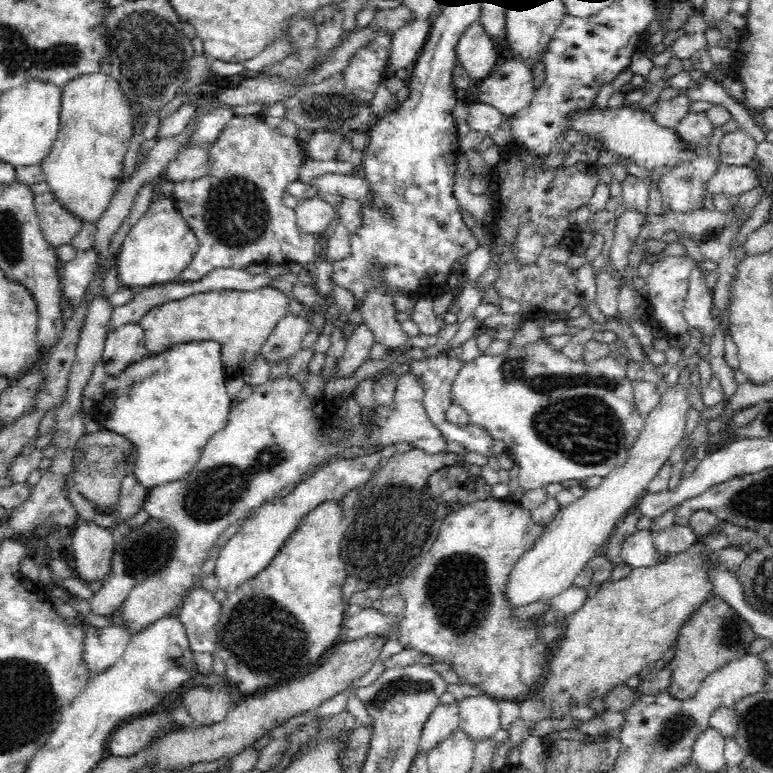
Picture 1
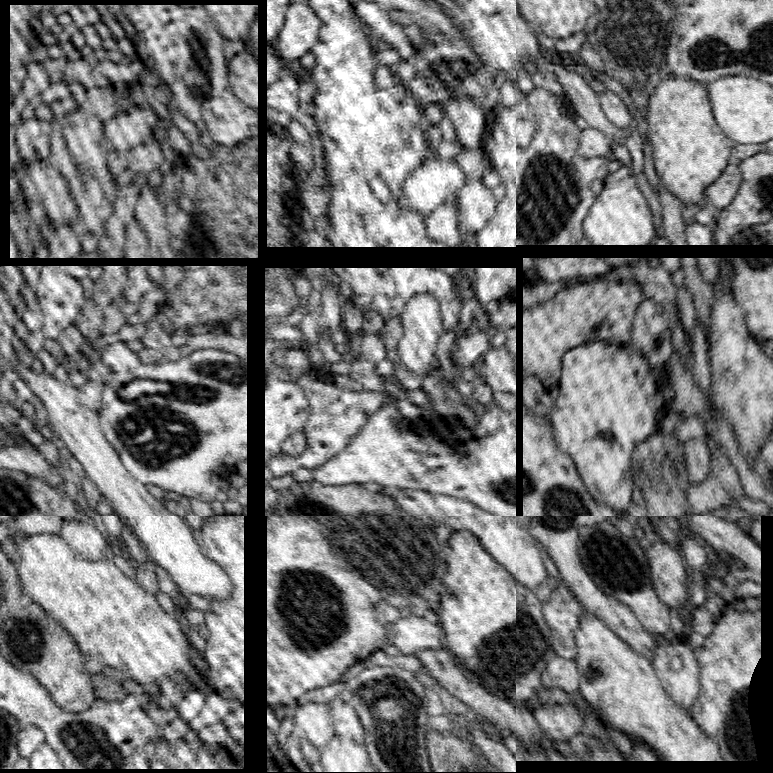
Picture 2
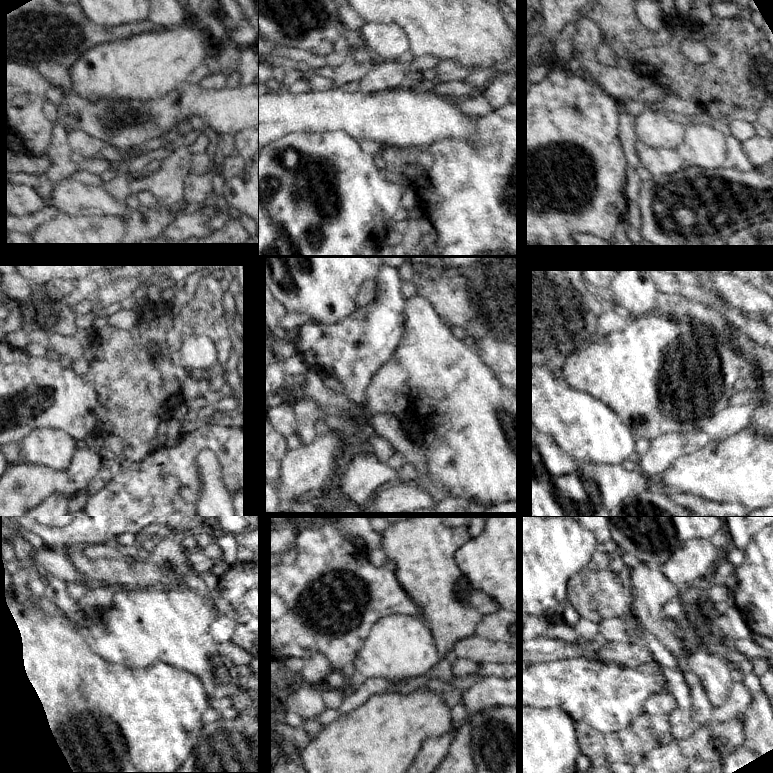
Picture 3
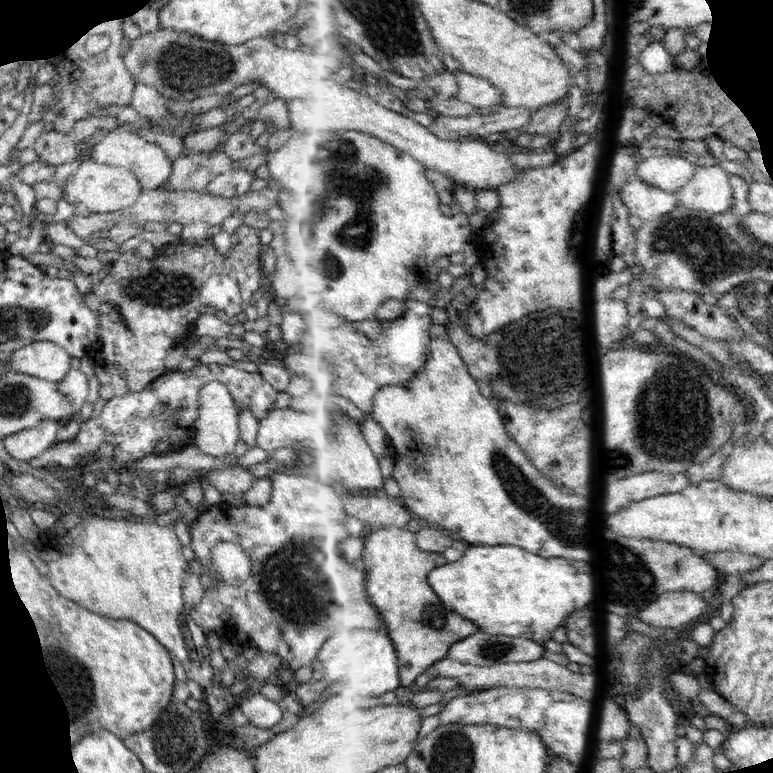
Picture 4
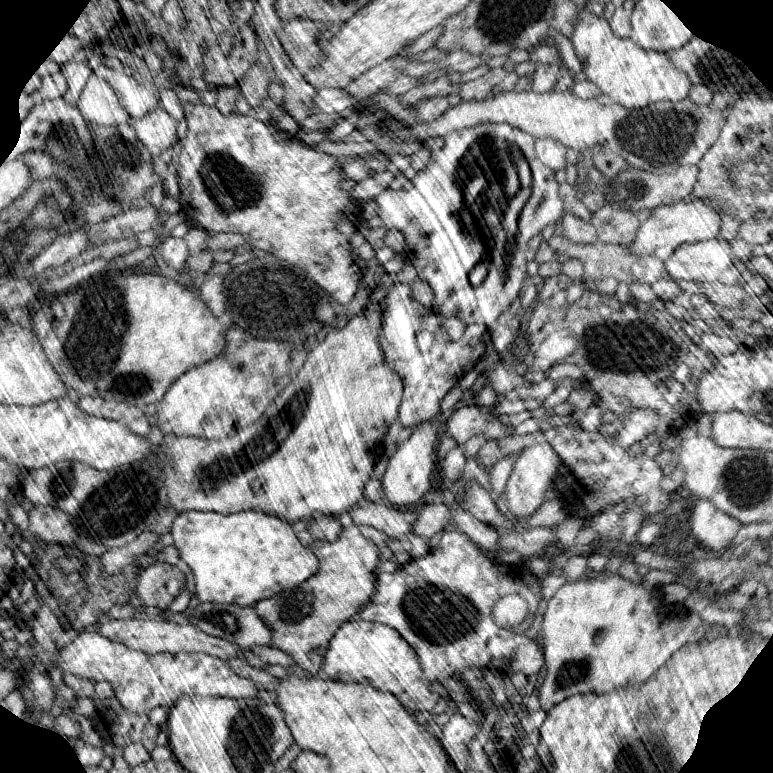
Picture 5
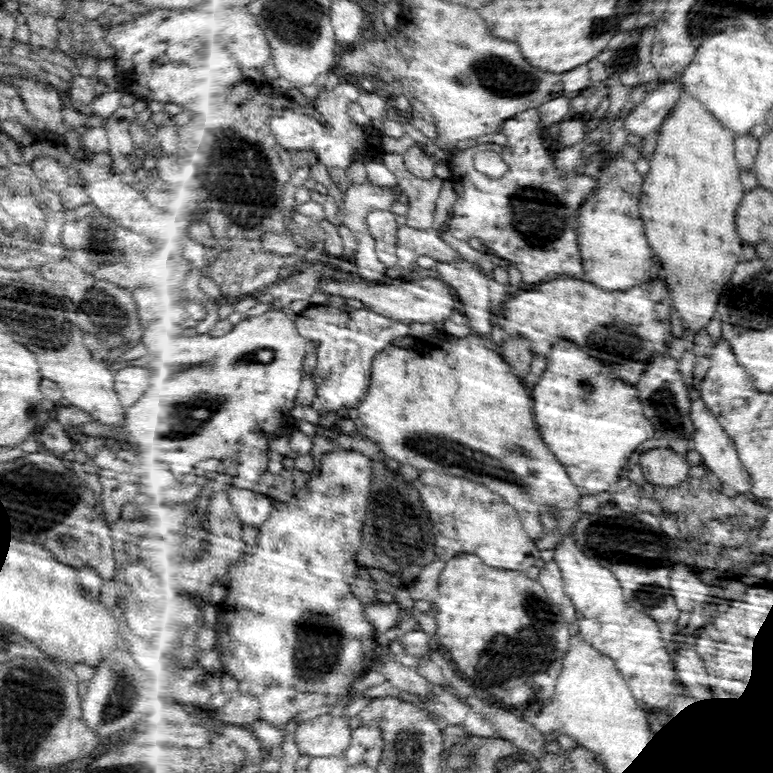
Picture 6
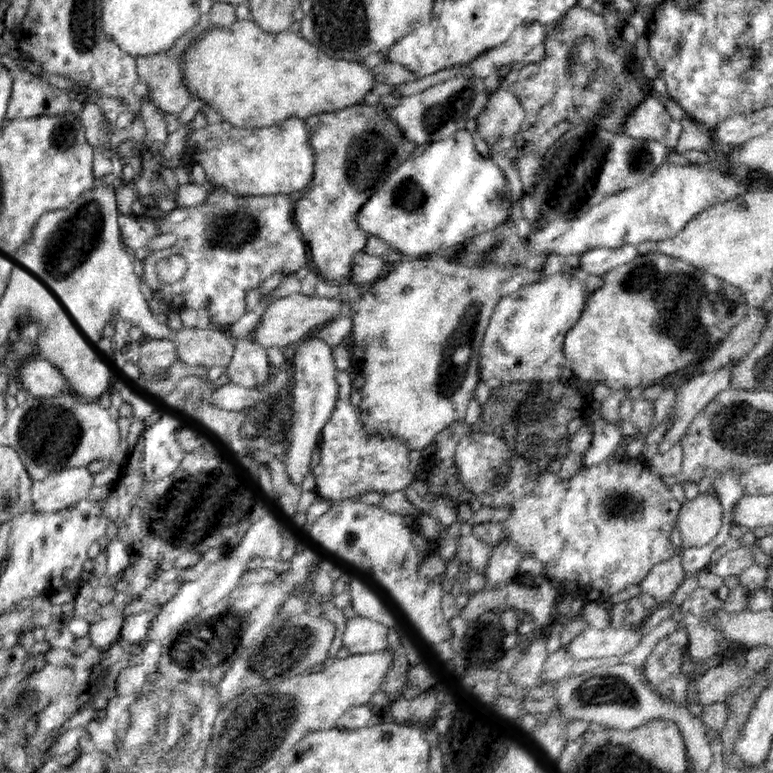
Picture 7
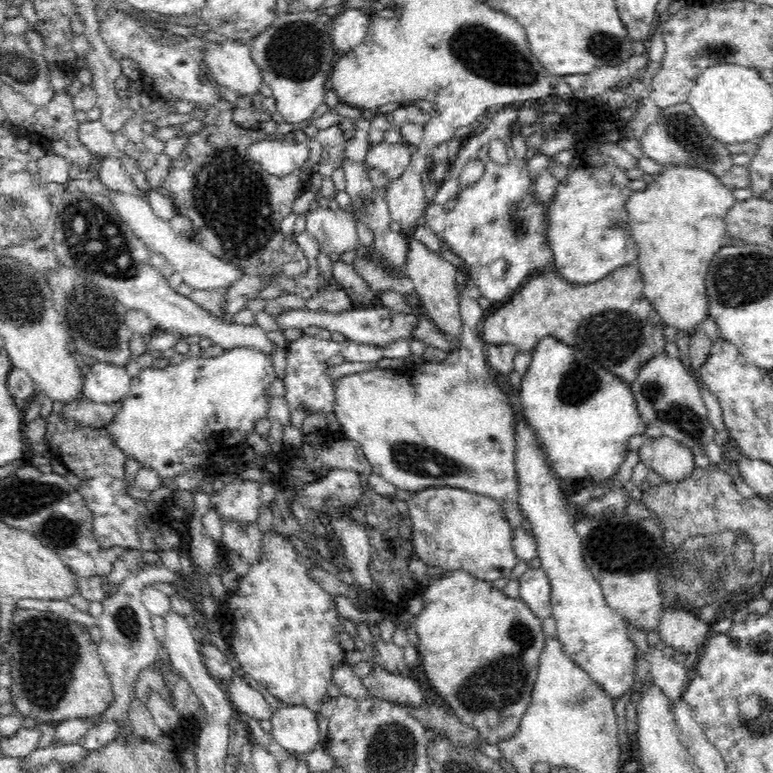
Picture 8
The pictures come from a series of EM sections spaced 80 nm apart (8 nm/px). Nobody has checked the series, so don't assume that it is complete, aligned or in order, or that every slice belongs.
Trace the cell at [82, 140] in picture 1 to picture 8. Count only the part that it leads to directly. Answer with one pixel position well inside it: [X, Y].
[677, 218]

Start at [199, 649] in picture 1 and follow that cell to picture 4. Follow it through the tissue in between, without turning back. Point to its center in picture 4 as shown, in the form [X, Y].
[618, 494]

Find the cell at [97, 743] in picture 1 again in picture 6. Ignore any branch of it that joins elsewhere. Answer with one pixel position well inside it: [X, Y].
[606, 621]

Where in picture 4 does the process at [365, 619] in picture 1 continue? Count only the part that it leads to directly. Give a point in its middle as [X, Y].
[605, 319]

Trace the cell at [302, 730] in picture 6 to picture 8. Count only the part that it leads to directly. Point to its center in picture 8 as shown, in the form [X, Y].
[296, 730]

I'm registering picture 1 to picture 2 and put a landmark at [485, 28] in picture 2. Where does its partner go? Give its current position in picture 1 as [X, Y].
[312, 63]

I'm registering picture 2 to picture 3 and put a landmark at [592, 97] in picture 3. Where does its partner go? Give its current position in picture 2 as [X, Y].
[239, 691]

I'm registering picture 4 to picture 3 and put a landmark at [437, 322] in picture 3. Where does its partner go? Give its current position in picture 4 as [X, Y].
[459, 370]

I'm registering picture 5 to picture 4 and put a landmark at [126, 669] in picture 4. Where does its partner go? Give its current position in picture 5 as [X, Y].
[588, 736]

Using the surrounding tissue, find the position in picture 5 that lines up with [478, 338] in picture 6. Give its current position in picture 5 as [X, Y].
[356, 502]

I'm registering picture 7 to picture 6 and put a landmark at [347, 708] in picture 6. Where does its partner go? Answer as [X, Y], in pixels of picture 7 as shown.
[681, 485]

